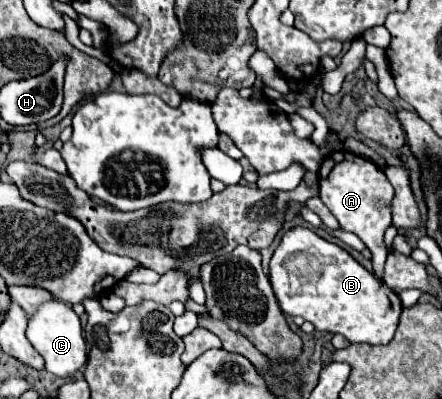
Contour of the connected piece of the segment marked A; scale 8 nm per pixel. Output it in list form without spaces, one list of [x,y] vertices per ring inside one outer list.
[[[333,151],[325,157],[321,169],[319,169],[319,197],[321,201],[329,207],[329,211],[337,217],[339,225],[343,225],[345,231],[355,233],[373,253],[373,269],[375,275],[381,277],[383,269],[383,257],[385,257],[385,247],[383,247],[383,233],[391,225],[391,213],[389,209],[379,207],[379,199],[383,197],[381,193],[393,193],[391,183],[387,181],[385,173],[375,165],[373,161],[367,161],[363,157],[357,157],[355,153],[345,153],[345,151]]]

